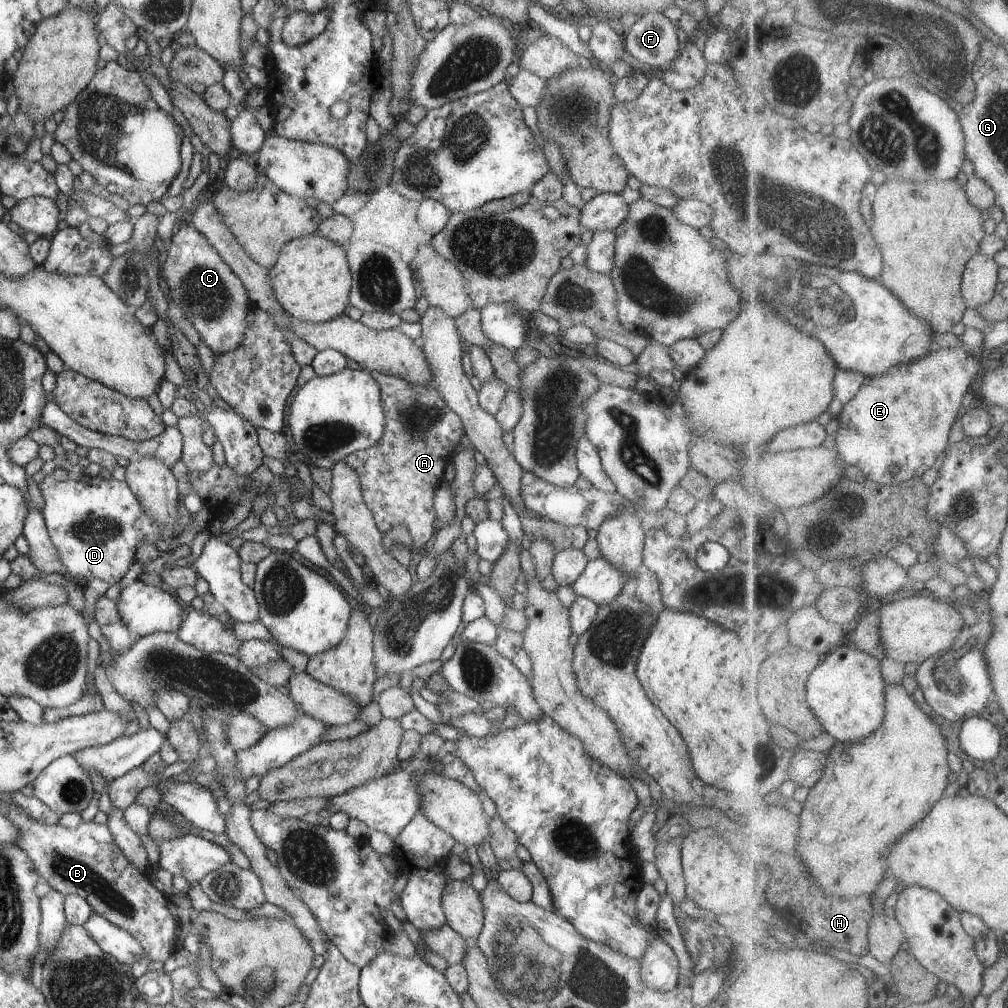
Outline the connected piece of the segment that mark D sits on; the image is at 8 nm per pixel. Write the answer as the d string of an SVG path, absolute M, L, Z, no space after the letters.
M106 474L86 475L86 479L60 482L53 475L46 475L38 485L38 491L44 497L41 514L49 538L68 574L84 585L100 579L110 587L114 586L136 562L138 544L154 545L157 540L170 543L194 521L193 515L180 510L180 515L178 513L170 524L160 524L144 514L144 504L125 481L120 482Z

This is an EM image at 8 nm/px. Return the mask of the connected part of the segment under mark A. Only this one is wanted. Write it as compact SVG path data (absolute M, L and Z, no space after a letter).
M370 372L372 374L372 378L380 384L380 394L381 394L381 402L384 408L384 414L386 414L386 430L384 430L384 434L380 438L380 442L376 442L371 448L366 448L365 450L358 451L354 453L352 456L347 457L348 466L352 467L358 476L360 488L362 488L362 496L364 503L370 508L370 512L373 513L374 521L378 526L378 530L380 533L386 534L390 533L393 528L396 526L400 526L400 524L404 524L406 528L408 528L408 532L410 532L410 537L414 540L412 549L418 549L418 546L422 548L427 547L436 534L436 529L438 527L436 523L436 514L433 510L433 500L436 494L436 490L440 488L440 484L444 481L444 474L447 468L447 465L452 460L451 455L456 453L456 446L458 446L459 442L465 437L464 426L462 420L444 403L444 400L440 398L440 394L436 391L435 386L428 386L428 384L424 384L424 386L420 386L420 388L416 388L416 386L412 386L412 384L408 384L406 380L402 380L396 376L388 376L381 374L380 372Z

